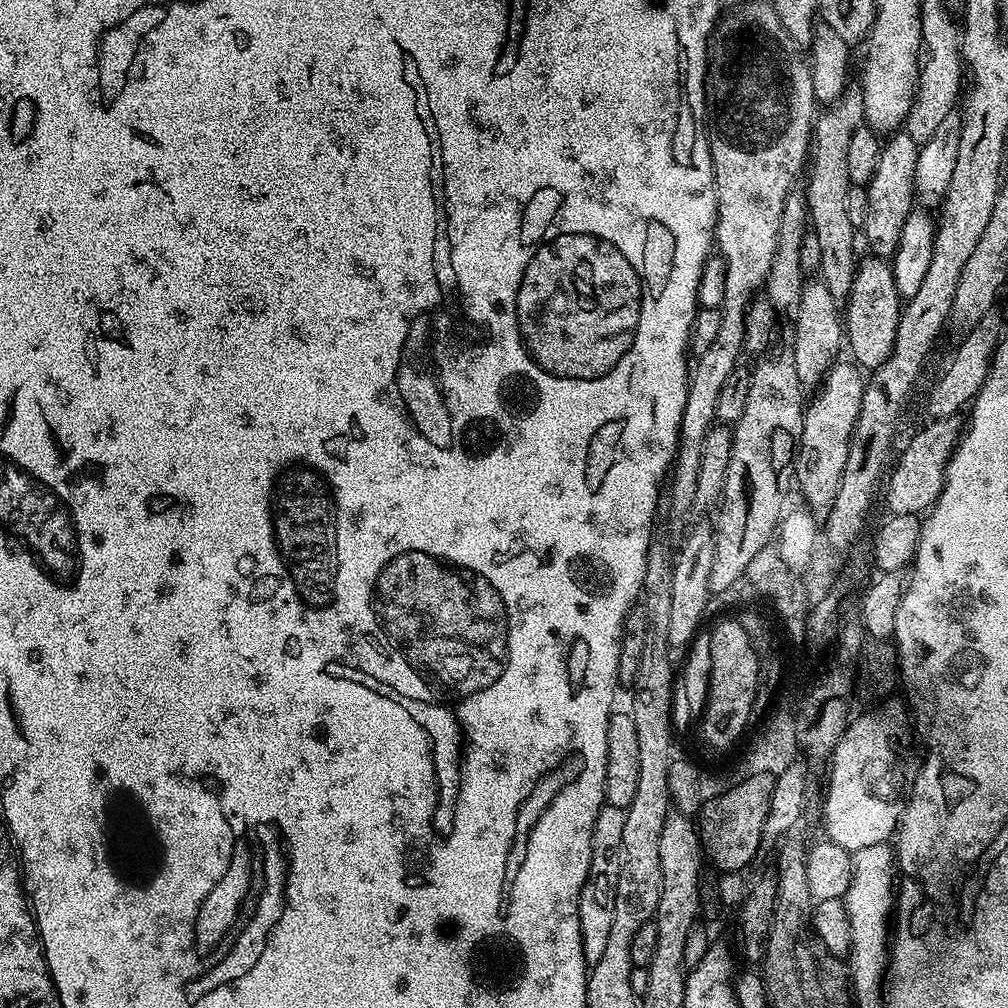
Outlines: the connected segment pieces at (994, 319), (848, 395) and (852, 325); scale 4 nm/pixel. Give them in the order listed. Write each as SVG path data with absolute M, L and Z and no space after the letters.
M999 311L988 312L974 326L974 330L963 333L960 345L956 348L956 353L952 356L952 361L944 368L944 373L932 384L932 389L928 392L928 412L933 421L955 416L958 408L971 405L976 399L976 393L982 390L982 386L988 377L988 371L992 365L992 355L996 353L996 347L1000 344L1000 334L1002 325L1000 325Z
M847 363L833 364L822 383L815 389L816 397L807 401L800 447L796 454L795 483L798 490L800 488L804 494L803 503L820 518L827 516L834 496L838 494L842 470L846 470L848 443L858 422L858 410L862 410L862 394L866 380L855 363Z
M865 255L856 265L856 277L852 283L852 289L848 291L848 299L846 307L842 312L842 323L846 333L846 348L852 351L851 359L855 361L861 369L875 370L878 366L882 366L882 362L886 362L886 358L890 358L890 354L894 350L894 338L898 334L898 322L900 321L900 310L902 307L902 298L898 294L898 286L894 282L894 274L892 273L892 265L887 259Z

